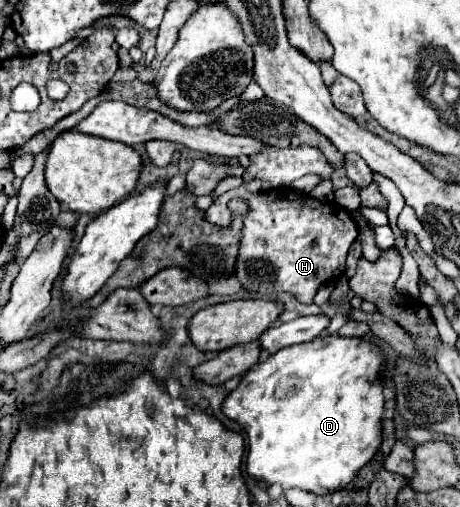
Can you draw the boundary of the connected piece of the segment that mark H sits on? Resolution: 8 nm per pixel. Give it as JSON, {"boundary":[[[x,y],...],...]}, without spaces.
{"boundary":[[[240,185],[220,195],[210,205],[206,219],[212,225],[230,225],[232,213],[228,209],[228,201],[232,197],[244,197],[252,203],[252,211],[244,219],[242,237],[238,241],[234,273],[246,291],[260,295],[292,293],[300,303],[310,305],[320,285],[336,281],[344,273],[348,249],[358,237],[356,219],[344,207],[330,201],[318,201],[292,189],[250,193],[244,185]]]}

